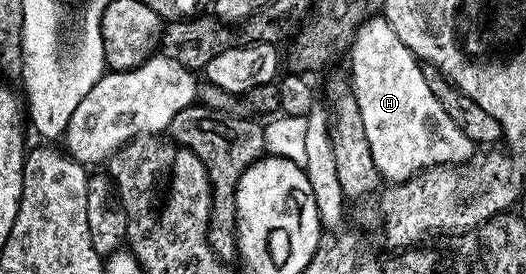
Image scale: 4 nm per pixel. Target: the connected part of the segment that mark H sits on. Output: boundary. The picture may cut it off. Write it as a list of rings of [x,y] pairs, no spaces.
[[[370,17],[366,19],[357,28],[353,38],[353,46],[347,52],[348,59],[349,67],[353,70],[353,75],[351,74],[353,92],[357,98],[359,113],[363,113],[363,129],[367,129],[367,145],[371,145],[371,157],[375,161],[377,172],[381,174],[382,180],[388,181],[390,184],[401,183],[404,179],[410,179],[412,175],[418,175],[420,171],[424,171],[427,167],[460,165],[468,163],[470,159],[474,158],[475,145],[471,141],[471,137],[467,137],[467,133],[463,133],[463,129],[459,129],[459,125],[455,125],[455,121],[451,121],[451,117],[447,117],[447,109],[443,109],[443,105],[439,105],[435,93],[431,93],[431,85],[429,84],[427,74],[425,75],[426,68],[422,66],[413,51],[407,49],[407,45],[403,45],[403,41],[399,41],[399,33],[395,33],[395,29],[391,29],[391,25],[387,20],[383,17]]]

